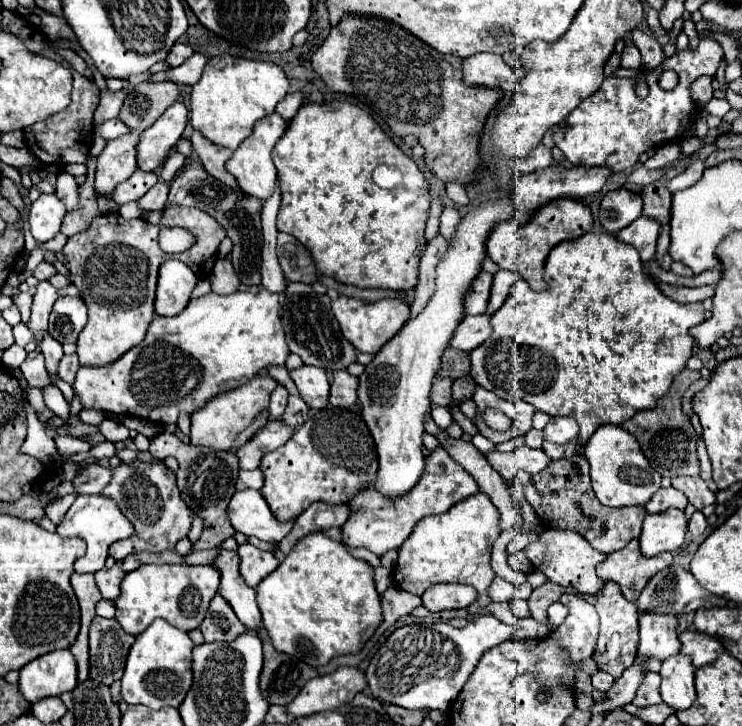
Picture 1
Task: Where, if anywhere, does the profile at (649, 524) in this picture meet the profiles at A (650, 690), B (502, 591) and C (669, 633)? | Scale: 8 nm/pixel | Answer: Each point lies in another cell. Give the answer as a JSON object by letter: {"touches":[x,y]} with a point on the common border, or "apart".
{"A":"apart","B":"apart","C":"apart"}

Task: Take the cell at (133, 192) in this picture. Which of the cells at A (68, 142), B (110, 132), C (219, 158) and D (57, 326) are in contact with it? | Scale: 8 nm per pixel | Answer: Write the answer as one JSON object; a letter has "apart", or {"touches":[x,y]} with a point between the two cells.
{"A":"apart","B":"apart","C":"apart","D":"apart"}

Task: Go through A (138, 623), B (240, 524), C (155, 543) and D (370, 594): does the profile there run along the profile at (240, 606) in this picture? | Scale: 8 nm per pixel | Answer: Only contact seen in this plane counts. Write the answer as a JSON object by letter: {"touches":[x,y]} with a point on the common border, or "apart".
{"A":{"touches":[220,575]},"B":"apart","C":"apart","D":{"touches":[258,607]}}

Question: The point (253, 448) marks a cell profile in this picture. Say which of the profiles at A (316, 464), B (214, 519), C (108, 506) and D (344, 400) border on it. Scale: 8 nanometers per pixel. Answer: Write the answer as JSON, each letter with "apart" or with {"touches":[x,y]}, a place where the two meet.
{"A":{"touches":[275,448]},"B":{"touches":[237,459]},"C":"apart","D":"apart"}

